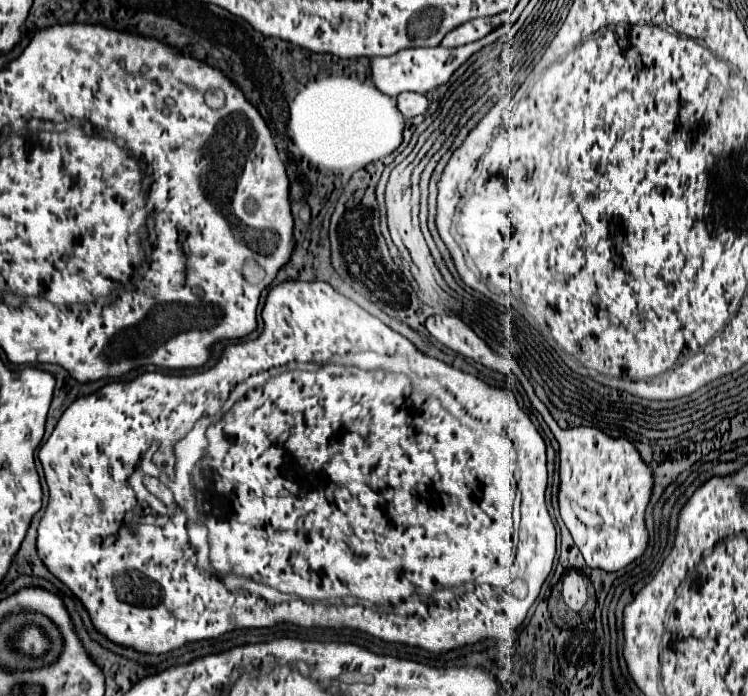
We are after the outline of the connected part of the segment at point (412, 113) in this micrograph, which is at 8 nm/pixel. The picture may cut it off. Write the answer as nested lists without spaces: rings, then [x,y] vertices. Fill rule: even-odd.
[[[401,93],[397,97],[397,107],[405,119],[423,115],[427,111],[427,97],[421,93]]]

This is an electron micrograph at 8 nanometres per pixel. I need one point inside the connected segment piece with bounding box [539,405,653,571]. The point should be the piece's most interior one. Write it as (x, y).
(604, 487)

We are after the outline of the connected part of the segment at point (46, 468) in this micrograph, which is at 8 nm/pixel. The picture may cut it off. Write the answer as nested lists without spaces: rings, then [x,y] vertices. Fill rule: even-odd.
[[[285,281],[285,283],[281,283],[281,285],[277,285],[277,287],[273,287],[273,289],[271,289],[271,291],[269,291],[269,295],[267,295],[267,301],[265,301],[265,307],[263,307],[263,321],[265,321],[265,329],[263,329],[263,333],[261,333],[261,335],[259,335],[259,337],[257,337],[257,339],[253,339],[253,341],[241,341],[241,343],[235,343],[235,345],[227,345],[227,349],[225,349],[225,351],[223,351],[223,357],[221,357],[221,361],[219,361],[219,363],[217,363],[217,365],[215,365],[215,367],[211,367],[211,369],[207,369],[207,371],[203,371],[203,373],[199,373],[199,375],[197,375],[197,373],[189,373],[189,375],[163,375],[163,373],[161,373],[161,372],[159,372],[159,371],[153,371],[153,372],[145,372],[145,375],[139,375],[139,377],[137,377],[137,379],[133,379],[133,381],[129,381],[129,383],[109,383],[109,385],[105,385],[105,387],[103,387],[103,389],[99,389],[99,393],[93,393],[93,395],[89,395],[89,397],[83,397],[83,399],[77,399],[77,401],[75,401],[75,403],[73,403],[73,405],[71,405],[71,407],[69,407],[69,409],[67,409],[67,411],[65,411],[65,413],[63,413],[63,417],[61,417],[61,419],[59,419],[59,423],[57,423],[57,427],[55,427],[55,431],[53,431],[53,433],[51,433],[51,437],[49,437],[49,439],[47,439],[47,443],[45,443],[45,445],[43,445],[43,449],[39,449],[39,461],[41,461],[41,463],[43,463],[43,473],[45,473],[45,481],[47,481],[47,487],[49,487],[49,505],[47,505],[47,509],[45,509],[45,515],[43,515],[43,517],[41,517],[41,523],[39,523],[39,535],[37,535],[37,551],[39,551],[39,557],[41,557],[41,559],[43,559],[43,563],[45,563],[45,565],[47,565],[47,567],[49,567],[49,571],[51,571],[51,573],[53,573],[53,575],[55,575],[55,577],[59,577],[59,579],[61,579],[61,581],[63,581],[63,583],[65,583],[65,585],[67,585],[67,587],[69,587],[69,589],[71,589],[71,591],[73,591],[73,593],[75,593],[75,595],[77,595],[77,597],[79,597],[79,599],[81,599],[81,601],[83,601],[83,605],[85,605],[85,607],[87,607],[87,611],[89,611],[89,615],[91,615],[91,621],[93,621],[93,625],[95,625],[95,627],[97,627],[97,629],[99,629],[99,631],[101,631],[101,633],[103,633],[103,635],[107,635],[107,637],[109,637],[109,639],[111,639],[111,641],[115,641],[115,643],[119,643],[119,645],[125,645],[125,647],[133,647],[133,649],[137,649],[137,651],[143,651],[143,653],[155,653],[155,655],[159,655],[159,653],[167,653],[167,651],[171,651],[171,649],[179,649],[179,647],[181,647],[181,645],[183,645],[183,643],[187,643],[187,641],[199,641],[199,639],[211,639],[211,637],[219,637],[219,635],[223,635],[223,633],[227,633],[227,631],[231,631],[231,629],[249,629],[249,627],[271,627],[271,625],[275,625],[275,623],[279,623],[279,621],[289,621],[289,623],[297,623],[297,625],[303,625],[303,627],[313,627],[313,625],[317,625],[317,627],[353,627],[353,629],[361,629],[361,631],[367,631],[367,633],[369,633],[369,635],[373,635],[373,637],[381,637],[381,639],[385,639],[385,641],[393,641],[393,643],[407,643],[407,645],[417,645],[417,647],[423,647],[423,649],[427,649],[427,651],[433,651],[433,653],[445,653],[445,651],[449,651],[449,649],[455,649],[455,647],[461,647],[461,645],[467,645],[467,643],[475,643],[475,641],[481,641],[481,639],[485,639],[485,637],[493,637],[493,639],[497,639],[497,640],[501,640],[501,641],[503,641],[503,642],[505,642],[505,643],[507,643],[507,644],[508,644],[508,645],[509,645],[509,646],[512,646],[512,645],[513,645],[513,643],[514,643],[514,641],[515,641],[515,639],[516,639],[516,629],[517,629],[517,627],[519,627],[519,625],[521,625],[521,623],[523,623],[523,619],[525,619],[525,615],[527,615],[527,609],[529,609],[529,607],[531,607],[531,605],[533,605],[533,601],[535,601],[535,599],[537,599],[537,595],[539,595],[539,589],[541,589],[541,585],[543,585],[543,581],[545,581],[545,579],[547,579],[547,575],[549,575],[549,573],[551,573],[551,565],[553,565],[553,557],[555,557],[555,525],[553,525],[553,521],[551,521],[551,517],[549,517],[549,513],[547,513],[547,507],[545,507],[545,487],[547,487],[547,467],[545,467],[545,441],[543,441],[543,437],[541,437],[541,435],[539,435],[539,431],[537,431],[537,429],[535,429],[535,425],[533,425],[533,423],[531,423],[531,419],[529,419],[529,417],[527,417],[527,415],[525,415],[525,413],[523,413],[523,409],[521,409],[521,407],[519,407],[519,403],[517,403],[517,401],[515,401],[515,397],[513,397],[513,395],[511,395],[511,393],[509,393],[509,391],[505,391],[505,389],[493,389],[493,387],[489,387],[489,385],[485,385],[485,383],[483,383],[483,381],[479,381],[479,379],[477,379],[477,377],[473,377],[473,375],[469,375],[469,373],[463,373],[463,371],[459,371],[459,369],[455,369],[455,367],[453,367],[453,366],[452,366],[452,365],[448,365],[448,364],[446,364],[446,363],[444,363],[444,362],[442,362],[442,361],[440,361],[440,360],[437,360],[437,359],[429,359],[429,356],[426,356],[426,355],[421,355],[421,352],[419,352],[419,351],[418,351],[418,350],[417,350],[417,349],[416,349],[416,347],[415,347],[415,346],[414,346],[414,345],[411,345],[411,343],[409,343],[409,341],[407,341],[407,339],[405,339],[405,337],[403,337],[403,335],[399,335],[399,333],[395,333],[395,331],[393,331],[393,329],[389,329],[389,327],[387,327],[387,325],[385,325],[385,323],[383,323],[383,321],[379,321],[379,319],[377,319],[377,317],[373,317],[373,315],[371,315],[371,313],[367,313],[367,311],[365,311],[365,309],[361,309],[361,307],[359,307],[359,305],[357,305],[357,303],[353,303],[353,301],[351,301],[351,299],[347,299],[347,297],[345,297],[345,295],[341,295],[341,293],[337,293],[337,291],[335,291],[335,289],[333,289],[333,287],[331,287],[331,285],[329,285],[329,283],[323,283],[323,281],[317,281],[317,283],[305,283],[305,281]],[[287,363],[305,363],[305,366],[306,366],[306,365],[309,365],[309,370],[317,370],[317,371],[299,371],[299,369],[295,369],[295,371],[287,371],[287,373],[283,373],[283,375],[279,375],[279,377],[275,377],[275,379],[273,379],[273,381],[269,381],[269,383],[267,383],[267,385],[265,385],[265,387],[263,387],[263,389],[261,389],[261,391],[249,391],[249,393],[247,393],[247,397],[243,397],[243,396],[245,396],[245,394],[246,394],[246,392],[247,392],[247,391],[248,391],[248,389],[256,389],[256,388],[258,388],[258,387],[259,387],[259,386],[263,386],[263,385],[264,385],[264,384],[265,384],[265,383],[266,383],[266,381],[267,381],[267,371],[266,371],[266,370],[274,370],[274,371],[275,371],[275,369],[274,369],[274,368],[271,368],[271,367],[281,367],[281,365],[287,365]],[[410,385],[413,385],[413,387],[414,387],[414,390],[422,390],[422,396],[421,396],[421,395],[417,395],[417,393],[409,393],[409,391],[411,391],[411,387],[409,387],[409,386],[410,386]],[[423,395],[425,395],[425,396],[426,396],[426,397],[428,397],[428,396],[429,396],[429,397],[435,397],[435,398],[436,398],[436,399],[438,399],[438,400],[439,400],[439,401],[441,401],[441,404],[443,404],[443,407],[444,407],[444,408],[446,408],[446,409],[447,409],[447,411],[448,411],[448,412],[453,412],[453,415],[454,415],[454,416],[455,416],[455,417],[456,417],[456,418],[457,418],[457,419],[459,419],[459,420],[461,420],[461,423],[463,423],[463,424],[464,424],[464,425],[465,425],[465,426],[467,426],[467,427],[469,427],[469,428],[471,428],[471,429],[472,429],[472,430],[473,430],[473,431],[474,431],[474,433],[473,433],[473,431],[471,431],[471,429],[467,429],[467,427],[463,427],[463,425],[461,425],[461,423],[459,423],[459,421],[457,421],[457,419],[455,419],[455,417],[451,417],[451,415],[449,415],[449,413],[447,413],[447,411],[445,411],[445,409],[443,409],[443,407],[441,407],[441,405],[439,405],[439,401],[433,401],[433,399],[423,399]],[[221,409],[223,409],[223,410],[224,410],[224,412],[226,412],[226,411],[227,411],[227,410],[229,410],[229,411],[227,411],[227,413],[225,413],[225,415],[223,415],[223,417],[221,417],[221,421],[215,421],[215,423],[213,423],[213,425],[211,425],[211,427],[209,427],[209,429],[207,429],[207,437],[209,437],[209,459],[213,459],[213,461],[205,461],[205,483],[201,483],[201,487],[199,487],[199,499],[201,499],[201,503],[203,503],[203,505],[205,505],[205,515],[207,515],[207,519],[209,519],[209,517],[211,517],[211,515],[213,515],[213,517],[215,517],[215,519],[217,519],[217,521],[215,521],[215,523],[213,523],[213,527],[211,527],[211,529],[209,529],[209,537],[211,537],[211,567],[213,567],[213,569],[215,569],[215,571],[217,571],[217,573],[219,573],[219,575],[223,575],[223,577],[225,577],[225,575],[229,575],[229,573],[237,573],[237,575],[251,575],[251,577],[255,577],[255,579],[261,579],[261,581],[265,581],[265,583],[267,583],[267,585],[271,585],[271,587],[277,587],[277,589],[279,589],[279,591],[283,591],[283,593],[282,593],[282,592],[279,592],[279,591],[278,591],[278,590],[276,590],[276,589],[274,589],[274,588],[271,588],[271,587],[269,587],[269,586],[267,586],[267,585],[265,585],[265,584],[264,584],[264,583],[262,583],[262,582],[261,582],[261,581],[255,581],[255,580],[254,580],[254,579],[252,579],[252,578],[251,578],[251,577],[247,577],[247,578],[246,578],[246,577],[240,577],[240,576],[236,576],[236,575],[233,575],[233,576],[229,576],[229,577],[227,577],[227,578],[225,578],[225,583],[223,583],[223,579],[221,579],[221,577],[213,577],[213,573],[209,573],[209,572],[211,572],[211,568],[210,568],[210,567],[209,567],[209,561],[208,561],[208,560],[209,560],[209,552],[210,552],[210,543],[209,543],[209,538],[208,538],[208,528],[207,528],[207,526],[206,526],[206,524],[205,524],[205,523],[203,523],[203,524],[202,524],[202,525],[200,525],[200,526],[199,526],[199,525],[197,525],[197,521],[198,521],[198,520],[199,520],[199,519],[200,519],[200,518],[201,518],[201,517],[202,517],[202,508],[201,508],[201,506],[200,506],[200,504],[199,504],[199,502],[198,502],[198,501],[197,501],[197,505],[195,505],[195,507],[191,507],[191,509],[184,509],[184,510],[186,510],[186,511],[187,511],[187,512],[188,512],[188,513],[189,513],[189,518],[188,518],[188,527],[187,527],[187,515],[185,515],[185,511],[183,511],[183,509],[179,509],[179,525],[175,525],[175,529],[165,529],[165,531],[159,531],[159,535],[139,535],[139,541],[135,541],[135,539],[133,539],[133,535],[119,535],[119,529],[121,529],[121,517],[125,517],[125,515],[127,515],[127,513],[129,513],[129,511],[133,511],[133,507],[135,507],[135,494],[136,494],[136,498],[137,498],[137,501],[138,501],[138,503],[139,503],[139,504],[141,504],[141,503],[147,503],[147,504],[148,504],[148,506],[149,506],[149,507],[150,507],[150,509],[151,509],[151,514],[152,514],[152,523],[153,523],[153,524],[155,524],[155,525],[157,525],[157,526],[161,526],[161,525],[164,525],[164,523],[163,523],[163,522],[165,522],[165,523],[166,523],[166,522],[167,522],[167,521],[169,521],[169,520],[170,520],[170,518],[171,518],[171,517],[170,517],[170,516],[169,516],[169,514],[168,514],[168,508],[167,508],[167,506],[166,506],[166,505],[165,505],[165,504],[164,504],[164,503],[163,503],[163,502],[162,502],[162,501],[161,501],[161,500],[160,500],[160,499],[158,499],[158,498],[157,498],[157,497],[156,497],[156,496],[154,496],[154,495],[153,495],[153,494],[151,494],[151,493],[150,493],[150,492],[149,492],[149,491],[148,491],[148,490],[147,490],[147,489],[146,489],[146,487],[145,487],[145,486],[144,486],[144,485],[143,485],[143,483],[142,483],[142,479],[143,479],[143,477],[144,477],[144,476],[146,476],[146,475],[145,475],[145,473],[143,473],[143,467],[141,467],[141,465],[143,465],[143,461],[149,461],[149,463],[151,463],[151,465],[155,465],[155,464],[154,464],[154,463],[153,463],[153,461],[152,461],[152,457],[153,457],[153,455],[154,455],[154,454],[155,454],[155,452],[156,452],[156,451],[157,451],[157,450],[158,450],[158,447],[159,447],[159,444],[158,444],[158,443],[157,443],[157,442],[152,442],[152,443],[151,443],[151,441],[161,441],[161,445],[175,445],[175,443],[177,443],[177,441],[179,441],[179,439],[183,439],[183,437],[185,437],[185,435],[187,435],[187,433],[189,433],[189,431],[197,431],[197,433],[201,433],[201,435],[205,435],[205,439],[206,439],[206,434],[205,434],[205,430],[204,430],[204,427],[195,427],[195,423],[197,423],[197,421],[199,421],[199,419],[201,419],[201,417],[211,417],[211,419],[215,419],[215,417],[217,417],[217,415],[221,415]],[[445,561],[449,561],[449,563],[451,563],[451,565],[449,565],[449,567],[451,567],[451,573],[447,573],[447,571],[445,571],[445,565],[447,565],[447,563],[445,563]],[[413,591],[419,591],[419,593],[425,593],[425,595],[431,595],[431,598],[430,598],[430,599],[429,599],[429,600],[427,600],[427,601],[426,601],[426,600],[424,600],[424,599],[423,599],[423,598],[422,598],[422,597],[421,597],[421,596],[419,596],[419,595],[418,595],[418,594],[416,594],[416,593],[415,593],[415,594],[414,594],[414,595],[413,595],[413,596],[412,596],[412,597],[411,597],[411,598],[410,598],[410,599],[409,599],[409,601],[408,601],[408,611],[406,611],[406,612],[403,612],[403,613],[399,613],[399,614],[397,614],[397,613],[395,613],[395,611],[389,611],[389,613],[387,613],[387,611],[381,611],[381,609],[379,609],[379,607],[375,607],[375,609],[371,609],[371,607],[365,607],[365,605],[359,605],[359,603],[357,603],[357,605],[337,605],[337,607],[333,607],[333,605],[327,605],[327,603],[313,603],[313,601],[325,601],[325,599],[327,599],[327,597],[347,597],[347,595],[351,595],[351,597],[359,597],[359,599],[365,599],[365,601],[371,601],[371,603],[375,603],[375,605],[381,605],[381,603],[385,603],[385,601],[389,601],[389,603],[399,603],[399,601],[405,601],[405,599],[407,599],[407,597],[409,597],[409,595],[411,595],[411,593],[413,593]]]

